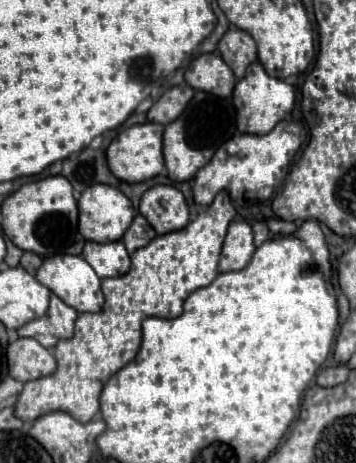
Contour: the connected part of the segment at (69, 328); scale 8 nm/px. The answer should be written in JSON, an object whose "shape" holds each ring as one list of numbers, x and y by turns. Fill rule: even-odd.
{"shape":[[52,294,48,312,42,318,36,318,36,320,24,324,18,330,18,334,36,338,44,348,54,348,58,340,70,338,74,334,76,318,78,318,78,312]]}

